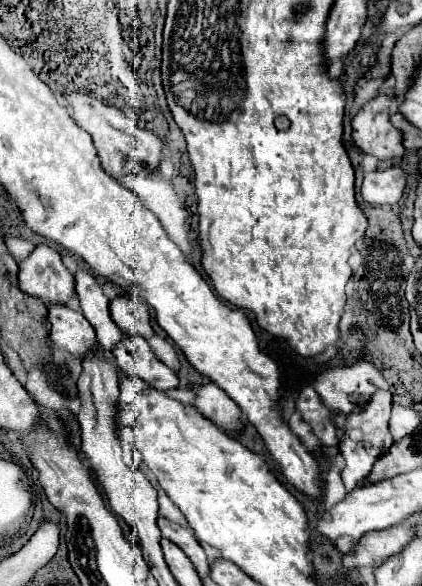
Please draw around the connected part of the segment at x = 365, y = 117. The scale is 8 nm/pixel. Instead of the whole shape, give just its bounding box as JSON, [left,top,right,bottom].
[351,92,405,160]

